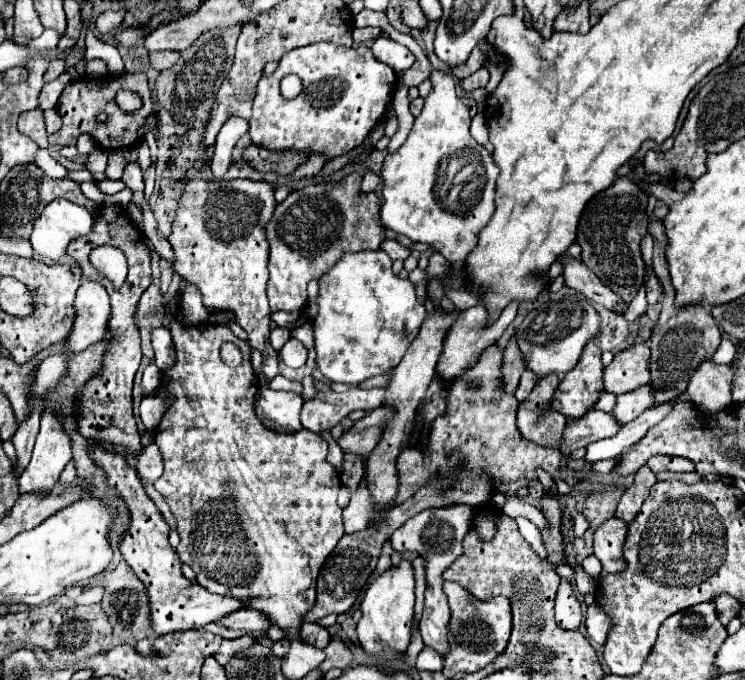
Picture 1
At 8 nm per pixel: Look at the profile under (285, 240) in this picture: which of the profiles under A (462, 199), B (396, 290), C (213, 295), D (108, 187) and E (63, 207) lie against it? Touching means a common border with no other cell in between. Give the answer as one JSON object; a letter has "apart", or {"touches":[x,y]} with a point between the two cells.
{"A":{"touches":[378,212]},"B":{"touches":[348,252]},"C":{"touches":[268,260]},"D":"apart","E":"apart"}

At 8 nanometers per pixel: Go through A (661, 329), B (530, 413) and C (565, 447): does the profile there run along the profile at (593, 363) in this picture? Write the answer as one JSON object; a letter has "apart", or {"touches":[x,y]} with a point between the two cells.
{"A":"apart","B":{"touches":[552,401]},"C":{"touches":[580,415]}}

